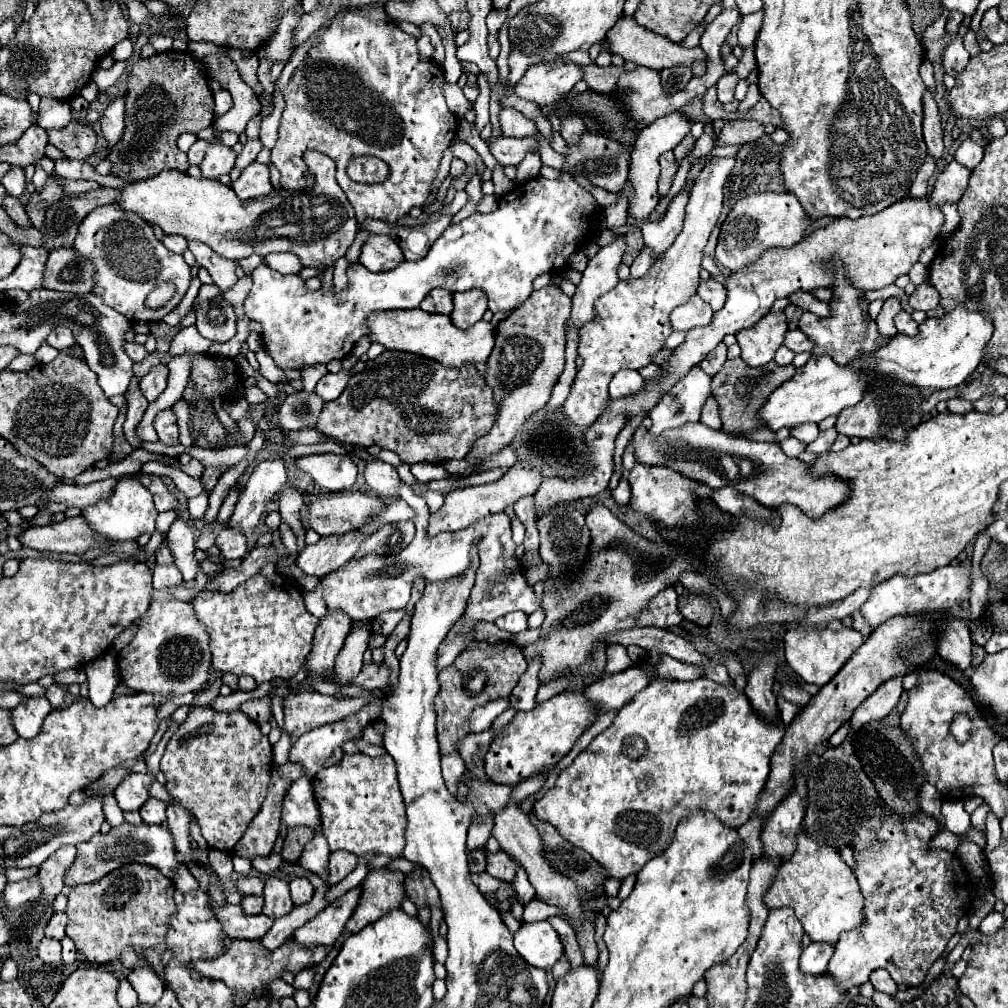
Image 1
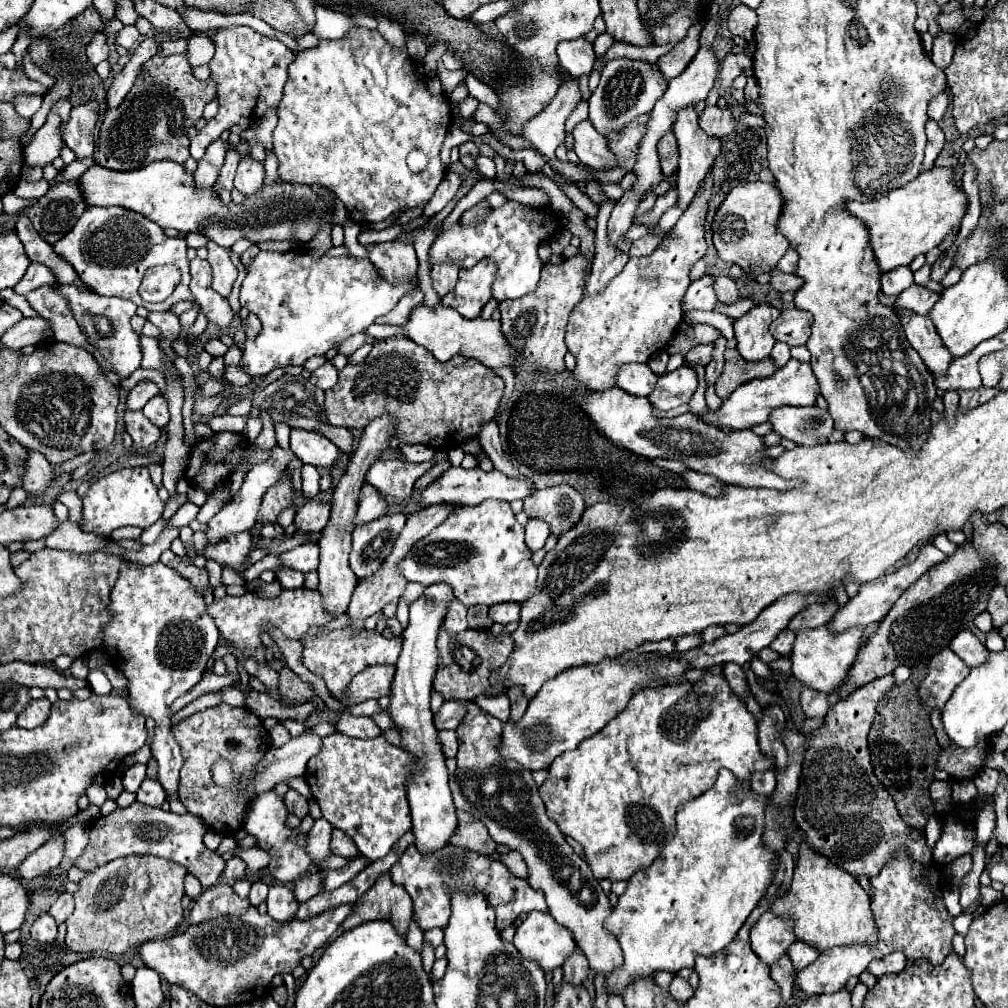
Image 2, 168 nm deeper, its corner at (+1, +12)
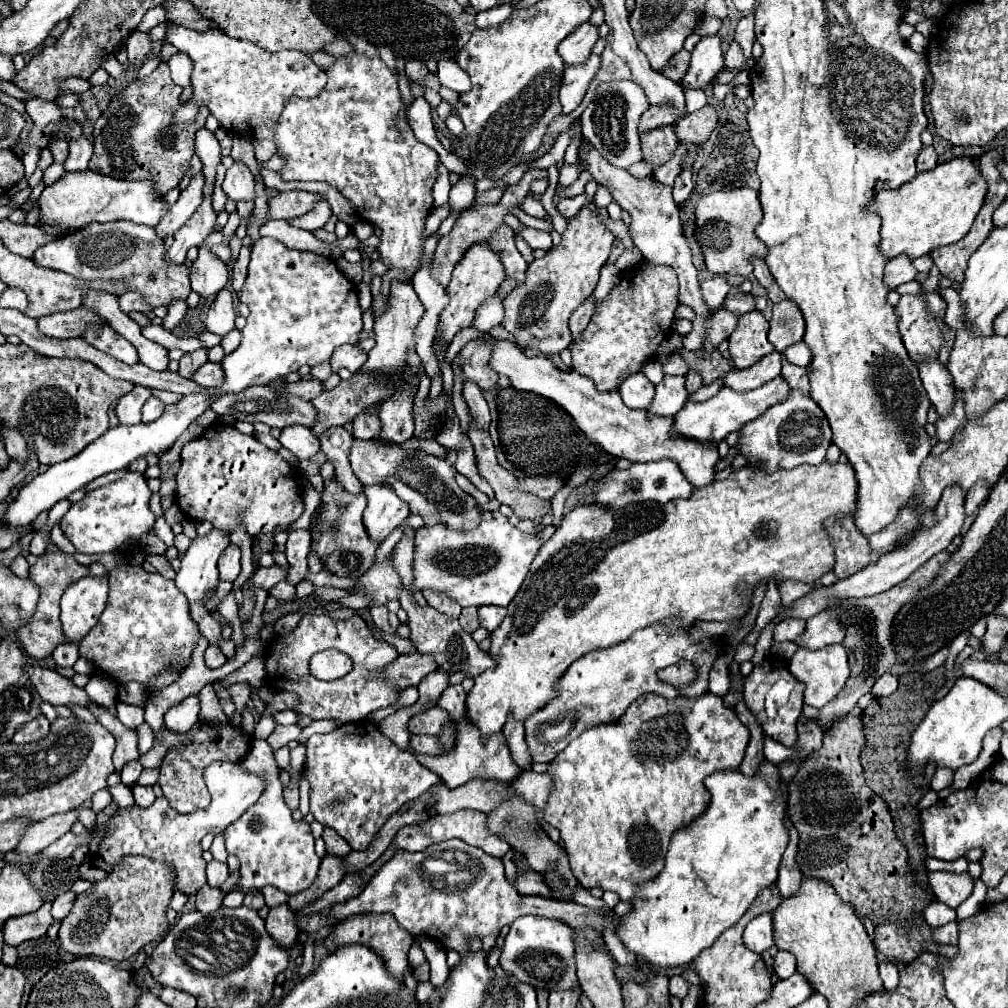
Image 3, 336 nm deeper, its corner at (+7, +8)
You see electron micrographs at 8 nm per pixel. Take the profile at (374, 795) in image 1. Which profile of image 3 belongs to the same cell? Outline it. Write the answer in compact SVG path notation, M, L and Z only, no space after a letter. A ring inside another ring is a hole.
M363 719L345 723L331 733L307 741L305 773L311 783L311 813L315 821L335 829L355 849L365 849L389 815L401 805L423 795L441 779L423 767L413 753L401 751L385 737L377 723Z

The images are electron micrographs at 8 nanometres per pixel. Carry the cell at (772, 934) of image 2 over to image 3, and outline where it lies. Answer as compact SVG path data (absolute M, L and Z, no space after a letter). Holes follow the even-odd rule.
M763 913L763 915L755 917L745 927L743 941L755 953L763 953L765 949L769 949L773 945L773 915Z

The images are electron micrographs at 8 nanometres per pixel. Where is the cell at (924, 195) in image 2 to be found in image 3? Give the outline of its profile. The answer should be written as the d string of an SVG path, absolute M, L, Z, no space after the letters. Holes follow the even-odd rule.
M955 157L947 163L937 165L931 171L925 173L917 173L913 177L913 181L897 187L897 189L885 189L879 191L879 195L875 197L875 201L871 203L871 211L881 215L881 253L889 259L907 253L911 259L917 259L921 255L927 255L931 249L935 247L943 247L943 245L951 245L957 243L969 229L971 223L975 221L983 201L985 201L985 193L987 193L987 181L979 171L979 163L973 157Z

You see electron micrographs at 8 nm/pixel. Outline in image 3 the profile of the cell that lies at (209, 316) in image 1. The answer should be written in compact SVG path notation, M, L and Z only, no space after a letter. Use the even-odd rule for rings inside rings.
M205 245L199 247L199 255L191 265L191 289L201 297L211 297L219 293L229 281L227 263L213 255Z

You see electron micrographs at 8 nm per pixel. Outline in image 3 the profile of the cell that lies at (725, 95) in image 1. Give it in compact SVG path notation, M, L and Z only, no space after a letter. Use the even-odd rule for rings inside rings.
M731 41L731 47L729 51L725 53L725 69L733 71L733 69L739 69L739 71L745 71L749 67L747 59L743 57L743 51L741 51L741 45L737 41Z

